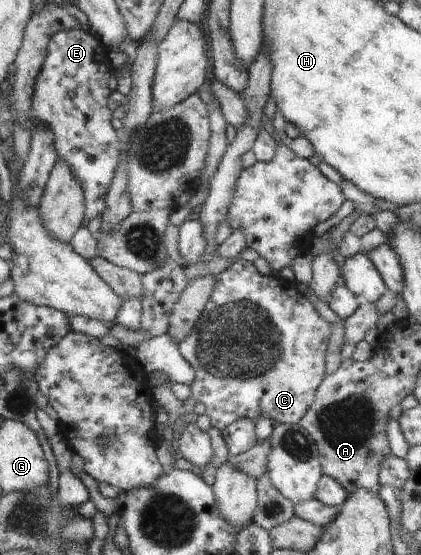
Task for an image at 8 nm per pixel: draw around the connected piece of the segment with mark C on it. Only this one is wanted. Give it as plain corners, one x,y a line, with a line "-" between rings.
237,260
216,276
216,287
194,331
180,343
180,353
196,371
191,387
195,401
205,407
212,427
224,431
240,419
268,417
273,425
299,424
315,404
316,393
326,375
326,349
331,323
321,317
295,282
279,275
258,273
252,262

